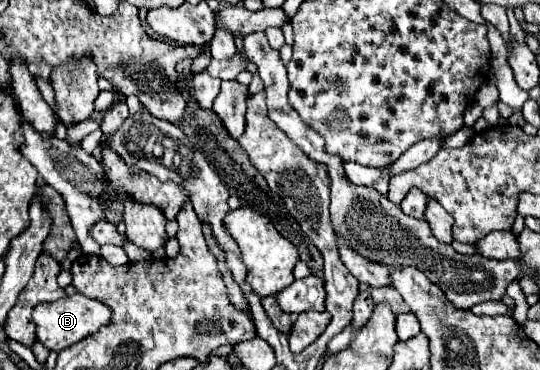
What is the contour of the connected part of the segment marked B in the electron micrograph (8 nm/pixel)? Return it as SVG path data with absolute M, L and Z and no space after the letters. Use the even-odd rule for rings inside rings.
M75 293L71 297L65 297L63 301L37 305L35 311L33 311L33 321L37 325L37 341L41 341L47 349L59 353L65 347L79 343L83 337L97 333L103 325L109 325L111 309L107 305L103 305L101 301L83 297L81 293Z

